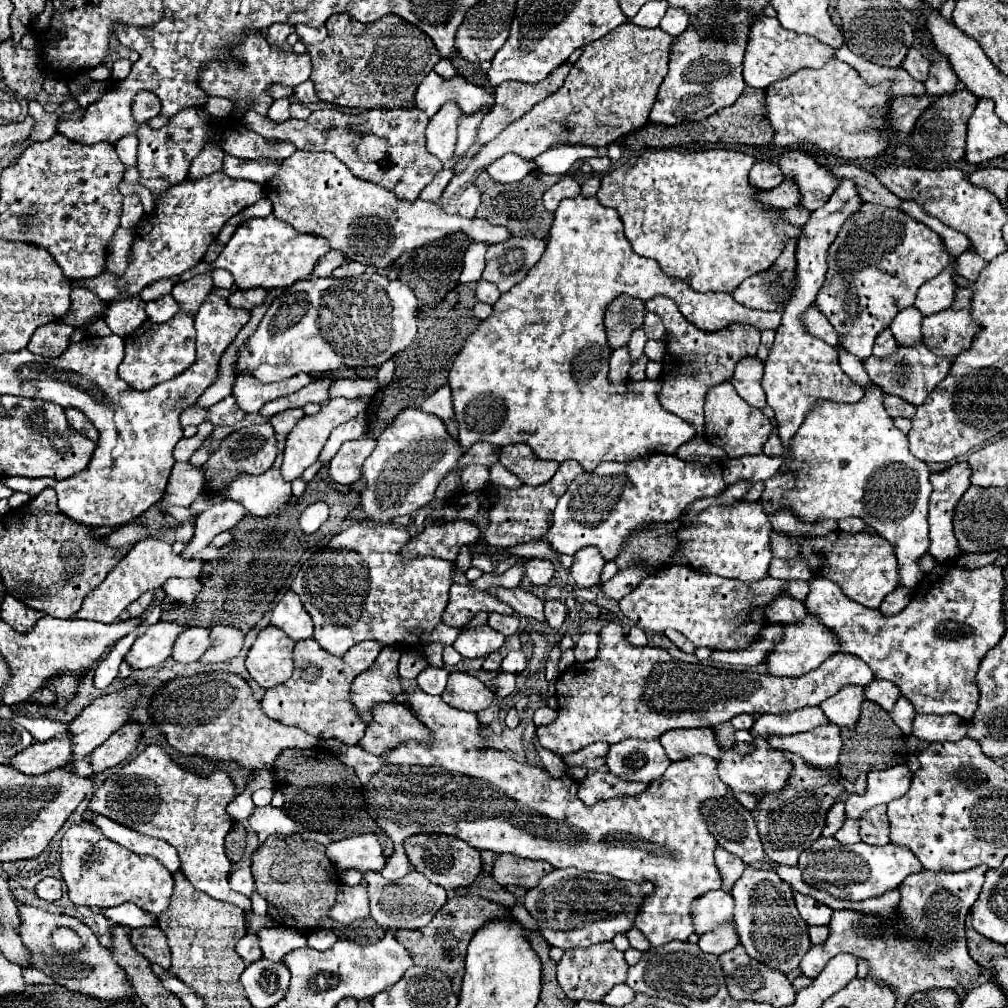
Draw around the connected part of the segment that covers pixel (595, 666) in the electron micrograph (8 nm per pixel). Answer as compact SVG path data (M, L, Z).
M607 624L601 634L599 634L599 654L595 660L591 662L583 662L583 664L573 664L567 672L563 672L559 676L559 682L557 682L557 702L559 702L559 708L557 708L557 720L549 726L539 726L537 728L537 742L551 750L553 754L557 756L567 756L571 752L577 752L593 742L609 742L609 744L617 744L625 738L643 738L643 740L649 740L649 738L659 738L663 732L667 730L675 730L675 728L701 728L701 726L715 726L715 724L721 724L721 722L727 722L731 720L733 716L741 714L741 712L747 712L747 714L783 714L783 712L793 712L793 710L799 710L799 708L805 708L805 706L819 706L823 700L827 700L829 696L837 694L837 690L841 690L843 686L847 684L855 684L855 686L867 686L869 682L873 680L873 672L867 668L867 664L863 660L859 660L857 656L853 654L833 654L829 656L819 668L799 676L799 678L773 678L773 676L767 676L767 674L755 674L755 672L739 672L739 670L719 670L719 668L713 668L713 666L703 666L703 664L685 664L685 662L677 662L669 656L667 650L663 648L657 648L657 646L643 646L643 648L635 648L631 646L627 640L625 640L625 634L621 630L619 624Z

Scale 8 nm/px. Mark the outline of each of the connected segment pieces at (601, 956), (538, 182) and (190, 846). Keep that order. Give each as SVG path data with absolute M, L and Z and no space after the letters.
M611 942L605 944L595 944L593 948L573 948L565 950L561 962L557 964L557 980L567 994L569 1000L577 1002L581 998L601 1002L603 996L615 986L625 982L625 972L627 972L627 962L623 958L623 952L619 952Z
M539 170L527 174L521 182L513 182L513 184L495 182L495 180L491 180L491 176L487 172L481 172L473 182L481 192L481 204L477 208L477 218L487 220L489 224L509 228L509 232L513 232L513 236L535 236L535 238L545 240L549 236L549 228L551 228L551 222L553 222L553 212L549 212L543 206L541 196L555 182L557 182L557 176L549 176L549 174L543 174Z
M149 745L135 760L123 764L115 774L95 788L89 800L89 810L145 836L165 840L177 850L181 872L197 890L217 900L231 902L249 914L251 900L243 894L231 892L227 882L231 862L225 856L223 840L233 826L233 820L225 808L233 798L235 786L225 772L199 778L197 774L179 768L162 747Z

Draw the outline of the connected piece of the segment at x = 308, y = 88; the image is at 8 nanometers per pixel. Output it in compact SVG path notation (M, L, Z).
M311 80L299 84L299 86L295 88L295 96L297 96L297 100L303 102L303 104L319 102L319 98L317 98L317 94L315 94L315 88L313 88L313 82L311 82Z

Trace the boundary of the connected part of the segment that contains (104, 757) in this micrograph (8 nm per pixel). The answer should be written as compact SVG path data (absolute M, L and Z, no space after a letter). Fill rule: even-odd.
M123 724L117 732L113 732L113 736L105 740L105 744L91 752L93 772L97 774L125 762L127 756L137 748L139 740L141 740L139 724Z

